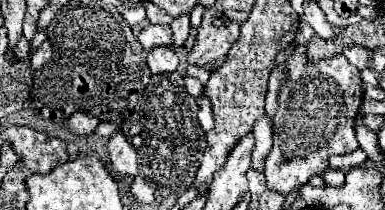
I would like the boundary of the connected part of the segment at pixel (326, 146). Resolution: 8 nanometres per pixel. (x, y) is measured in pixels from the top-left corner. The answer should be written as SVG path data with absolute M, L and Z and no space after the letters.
M305 45L296 46L294 53L286 60L288 80L282 82L278 94L278 110L274 114L274 146L266 158L266 186L280 194L288 194L298 186L306 184L312 176L322 174L328 168L328 156L348 154L358 148L356 140L356 116L362 104L362 78L360 70L346 58L322 58L312 65L307 64Z

